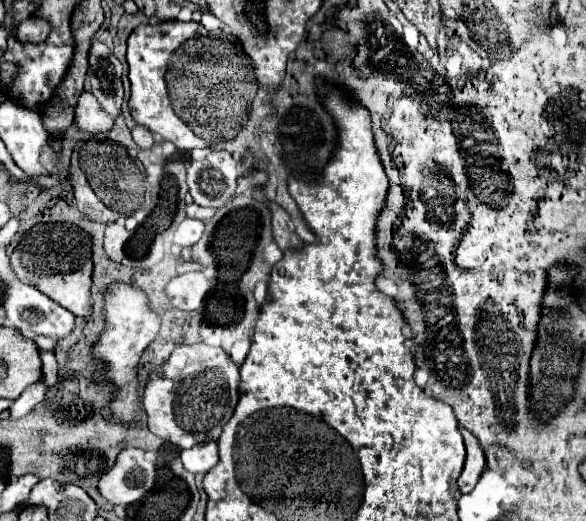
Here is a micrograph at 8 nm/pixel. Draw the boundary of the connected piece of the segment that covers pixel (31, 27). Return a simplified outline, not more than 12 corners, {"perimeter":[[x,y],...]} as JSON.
{"perimeter":[[41,19],[23,21],[17,37],[45,41],[49,25]]}

